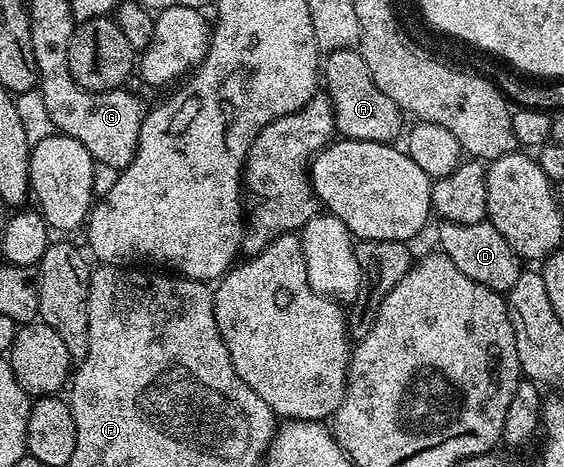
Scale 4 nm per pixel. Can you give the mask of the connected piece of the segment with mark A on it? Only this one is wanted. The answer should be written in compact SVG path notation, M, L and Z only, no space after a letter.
M357 48L336 49L324 57L324 89L334 107L334 128L343 138L352 141L381 141L394 143L403 136L404 114L370 78L368 63L364 63Z

